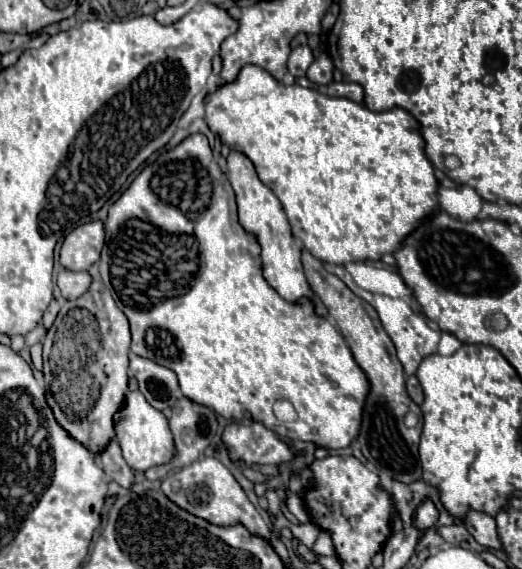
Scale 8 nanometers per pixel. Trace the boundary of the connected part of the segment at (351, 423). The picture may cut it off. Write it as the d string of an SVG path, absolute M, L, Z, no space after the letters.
M191 134L185 140L181 140L175 148L163 152L153 164L145 166L139 176L131 182L131 186L119 196L117 202L109 208L107 220L105 220L105 248L101 252L99 272L103 278L103 284L111 290L115 304L123 310L131 324L131 350L137 356L149 358L161 366L167 366L173 370L179 378L179 386L183 396L191 398L193 402L207 406L215 410L219 416L227 420L251 420L261 422L265 428L273 430L277 436L287 436L301 442L315 442L317 446L325 450L341 450L347 448L359 434L361 418L363 418L363 406L369 394L369 380L365 372L355 362L347 342L337 332L337 328L325 318L315 314L315 304L309 298L299 298L297 302L287 302L277 294L275 288L269 286L269 282L263 276L263 262L261 262L261 246L255 238L255 234L247 234L237 218L237 204L235 204L235 192L223 174L223 170L217 166L213 152L209 148L205 134Z

